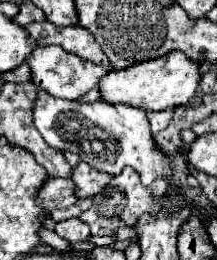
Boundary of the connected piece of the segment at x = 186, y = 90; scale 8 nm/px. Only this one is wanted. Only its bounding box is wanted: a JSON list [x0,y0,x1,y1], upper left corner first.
[99,52,199,112]

